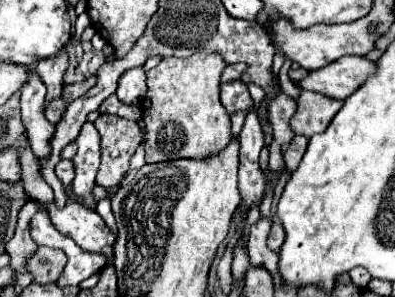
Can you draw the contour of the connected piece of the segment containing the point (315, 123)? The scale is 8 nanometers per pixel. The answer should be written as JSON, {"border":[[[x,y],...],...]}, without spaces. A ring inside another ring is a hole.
{"border":[[[301,91],[301,97],[297,101],[297,113],[291,119],[293,131],[305,137],[311,137],[313,133],[323,133],[331,117],[339,111],[339,105],[341,101],[329,99],[327,95]]]}

